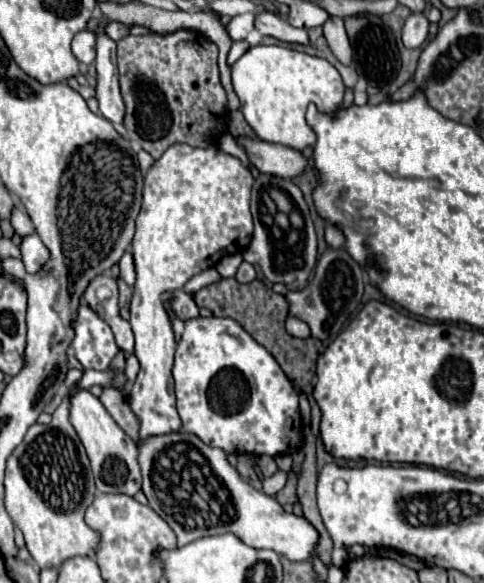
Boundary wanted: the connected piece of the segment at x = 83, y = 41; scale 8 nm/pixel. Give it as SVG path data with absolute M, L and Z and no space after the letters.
M80 31L72 39L72 53L82 65L90 65L96 57L96 33L94 31Z

